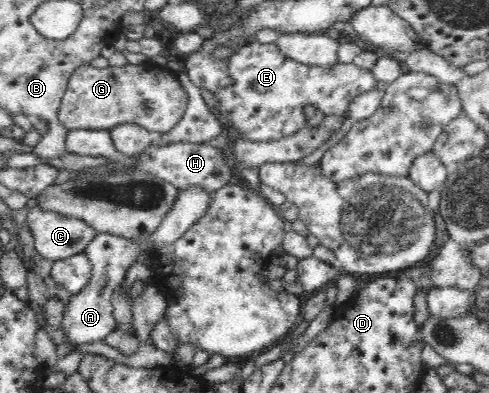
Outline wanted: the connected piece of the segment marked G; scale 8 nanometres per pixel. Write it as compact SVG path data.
M150 59L139 65L127 63L100 69L88 64L73 71L58 109L58 119L68 130L112 130L121 124L134 123L151 132L164 134L175 127L187 106L188 93L176 72Z

